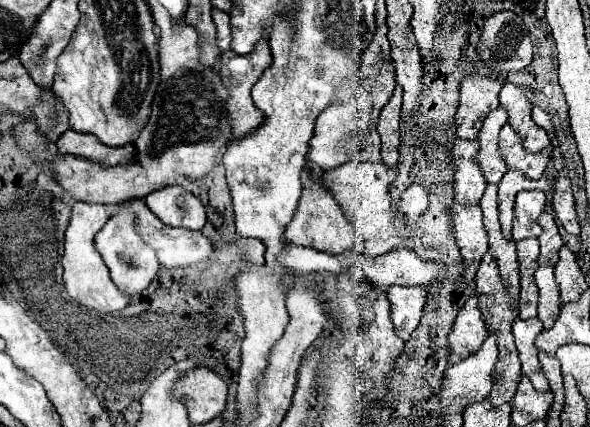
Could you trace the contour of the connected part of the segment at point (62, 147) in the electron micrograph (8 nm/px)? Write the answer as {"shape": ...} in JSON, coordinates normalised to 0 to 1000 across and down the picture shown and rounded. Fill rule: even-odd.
{"shape":[[[112,307],[98,326],[98,358],[102,363],[129,363],[142,368],[156,382],[169,386],[203,386],[203,382],[220,382],[227,372],[227,340],[217,335],[210,344],[180,344],[159,326],[159,316],[146,311],[129,311],[129,307]]]}

